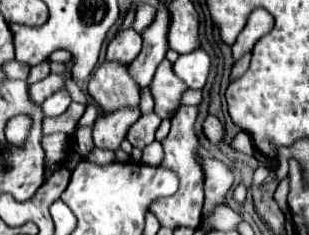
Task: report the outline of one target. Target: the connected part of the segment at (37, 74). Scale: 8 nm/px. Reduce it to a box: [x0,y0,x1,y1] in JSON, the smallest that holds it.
[26,61,50,85]

